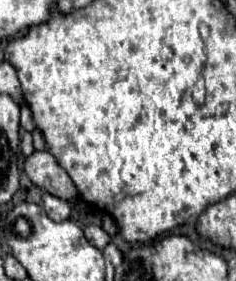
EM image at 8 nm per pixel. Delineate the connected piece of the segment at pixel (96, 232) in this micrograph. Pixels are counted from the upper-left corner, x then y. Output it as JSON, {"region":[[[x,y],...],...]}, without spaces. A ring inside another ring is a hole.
{"region":[[[89,225],[89,227],[85,227],[85,237],[87,237],[89,243],[95,245],[97,249],[103,249],[103,247],[111,241],[111,237],[109,237],[99,225]]]}

